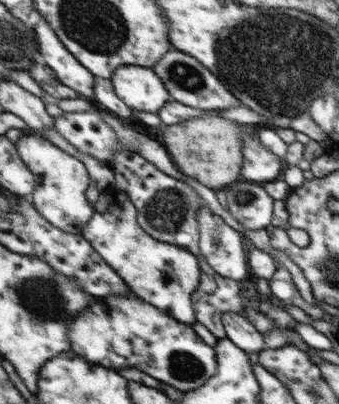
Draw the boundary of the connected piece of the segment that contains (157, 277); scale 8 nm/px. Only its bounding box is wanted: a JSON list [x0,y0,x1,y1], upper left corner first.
[82,187,200,324]

